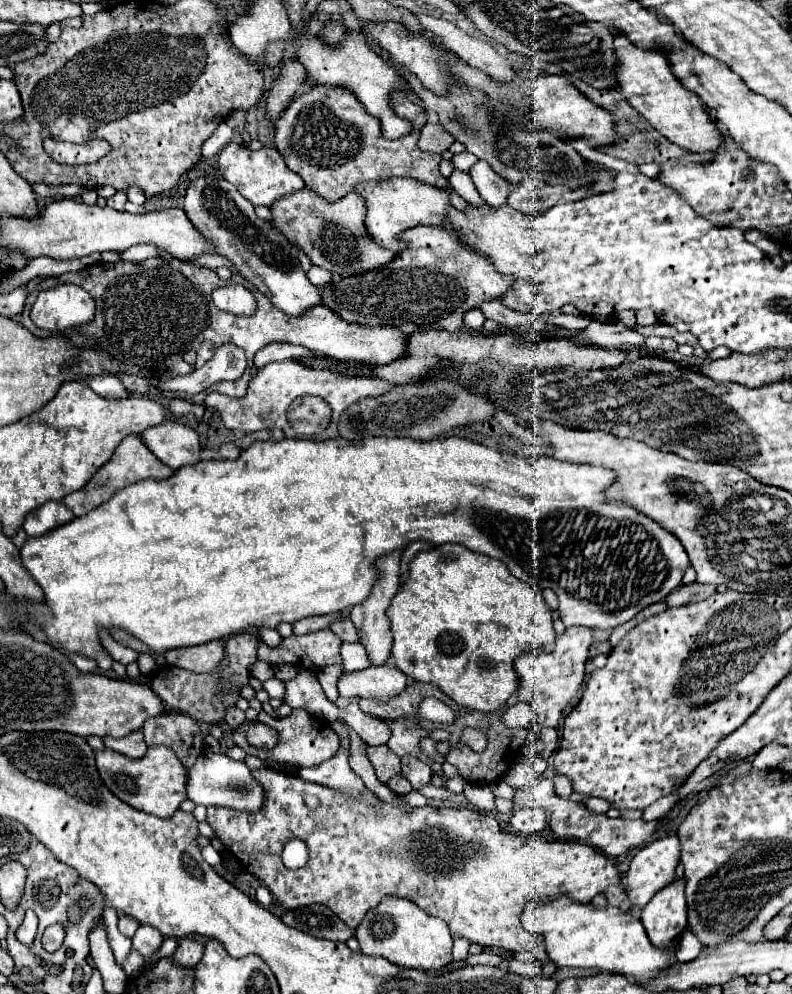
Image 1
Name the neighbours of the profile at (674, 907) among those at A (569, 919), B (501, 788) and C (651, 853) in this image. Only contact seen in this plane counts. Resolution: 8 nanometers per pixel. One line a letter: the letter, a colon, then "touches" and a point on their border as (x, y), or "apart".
A: touches (648, 936)
B: apart
C: touches (655, 893)

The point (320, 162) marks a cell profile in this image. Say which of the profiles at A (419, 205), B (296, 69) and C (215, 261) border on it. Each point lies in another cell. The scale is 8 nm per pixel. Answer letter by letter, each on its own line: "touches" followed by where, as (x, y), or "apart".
A: touches (402, 176)
B: touches (287, 105)
C: apart

